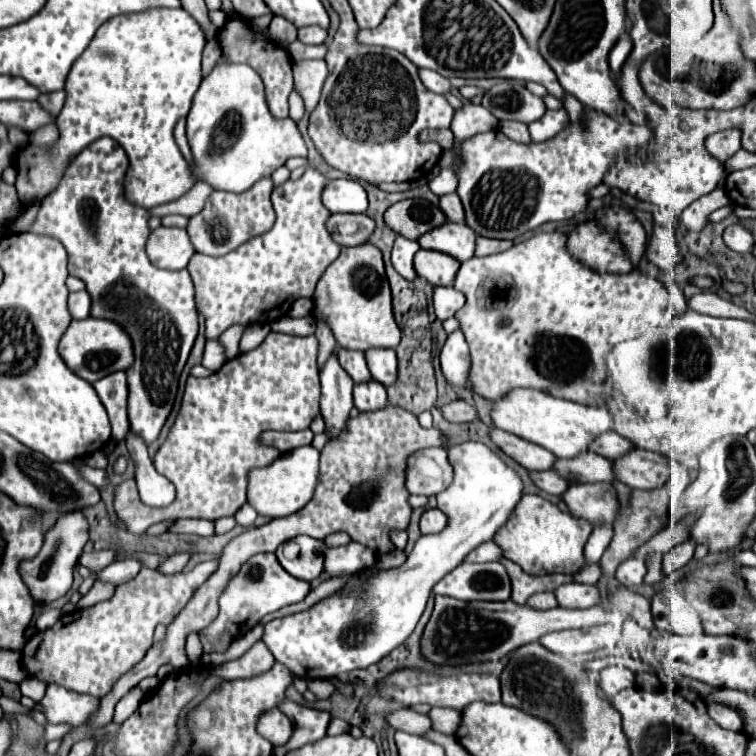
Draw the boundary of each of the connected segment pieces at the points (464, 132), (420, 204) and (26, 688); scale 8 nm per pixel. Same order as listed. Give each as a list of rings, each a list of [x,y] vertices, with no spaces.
[[[465,103],[463,109],[455,111],[455,117],[451,123],[451,131],[455,133],[455,139],[465,139],[495,127],[499,127],[499,121],[495,119],[495,115],[485,107],[473,105],[473,103]]]
[[[405,199],[385,211],[385,223],[395,233],[415,241],[435,227],[441,227],[445,221],[445,213],[425,199]]]
[[[27,677],[27,679],[23,679],[19,687],[21,687],[21,693],[23,693],[25,697],[31,697],[33,701],[41,699],[41,695],[45,695],[45,689],[47,689],[47,685],[45,685],[43,681],[39,681],[39,679],[33,679],[33,677]]]

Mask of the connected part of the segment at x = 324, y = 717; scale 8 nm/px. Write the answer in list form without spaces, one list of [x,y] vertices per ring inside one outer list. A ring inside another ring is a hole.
[[[285,699],[279,709],[291,719],[293,723],[293,737],[285,745],[287,751],[299,749],[307,743],[315,743],[327,735],[327,727],[331,721],[331,715],[327,711],[317,711],[309,707],[301,707],[289,699]]]

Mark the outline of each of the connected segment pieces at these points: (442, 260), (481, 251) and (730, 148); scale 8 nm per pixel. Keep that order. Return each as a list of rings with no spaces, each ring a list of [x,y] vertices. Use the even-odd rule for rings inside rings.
[[[419,249],[415,255],[415,271],[419,277],[427,279],[433,287],[449,287],[459,271],[457,259],[429,249]]]
[[[477,237],[477,249],[475,255],[477,257],[485,257],[485,255],[493,255],[493,253],[501,253],[505,249],[513,247],[513,241],[501,241],[501,239],[487,239],[487,237]]]
[[[733,127],[733,129],[713,133],[705,139],[705,147],[715,159],[727,161],[733,153],[741,149],[741,129]]]

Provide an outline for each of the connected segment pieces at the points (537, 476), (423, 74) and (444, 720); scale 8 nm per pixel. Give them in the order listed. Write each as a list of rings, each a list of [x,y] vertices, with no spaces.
[[[539,471],[539,473],[531,473],[531,479],[533,479],[533,483],[539,487],[539,489],[543,489],[543,491],[547,491],[547,493],[551,493],[551,495],[563,495],[567,489],[569,489],[569,483],[557,473],[557,471]]]
[[[419,69],[419,77],[421,77],[421,81],[423,81],[423,85],[429,89],[429,91],[433,91],[433,93],[449,93],[451,89],[453,89],[453,85],[451,85],[451,81],[447,79],[447,77],[443,77],[443,75],[439,75],[437,71],[431,71],[431,69]]]
[[[433,709],[429,711],[429,717],[433,721],[433,729],[441,731],[445,735],[455,735],[459,721],[461,721],[461,713],[453,711],[453,709]]]

